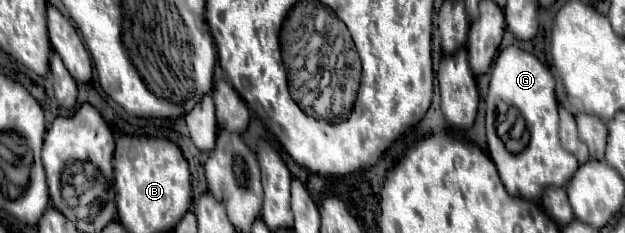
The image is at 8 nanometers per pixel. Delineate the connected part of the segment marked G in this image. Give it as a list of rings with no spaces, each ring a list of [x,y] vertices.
[[[518,46],[504,48],[492,68],[486,96],[486,138],[490,158],[496,162],[500,180],[512,196],[536,200],[542,196],[546,186],[566,186],[572,174],[578,170],[576,156],[564,150],[558,138],[558,102],[554,96],[554,78],[534,54]]]

